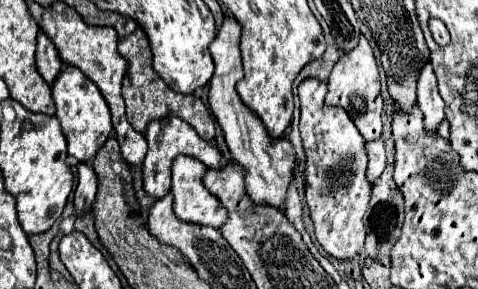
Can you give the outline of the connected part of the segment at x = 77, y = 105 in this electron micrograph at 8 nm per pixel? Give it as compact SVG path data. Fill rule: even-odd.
M68 65L54 81L52 97L56 103L56 117L62 125L62 133L68 143L68 155L76 157L80 163L92 163L96 151L106 143L106 139L112 133L110 111L98 87L92 81L88 81L88 77L80 69Z

